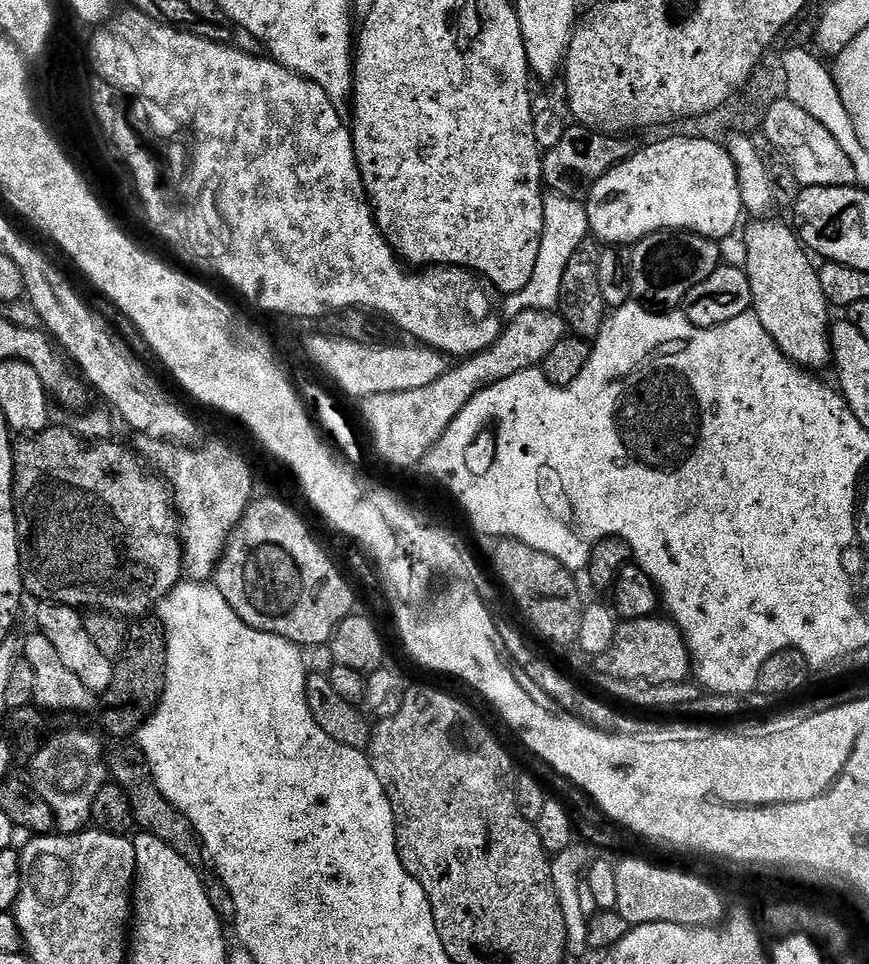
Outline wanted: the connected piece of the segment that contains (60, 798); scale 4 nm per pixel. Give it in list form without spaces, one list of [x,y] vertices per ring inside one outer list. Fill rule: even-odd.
[[[64,732],[61,736],[49,735],[33,758],[30,767],[30,783],[54,810],[57,829],[71,834],[89,827],[96,796],[104,788],[110,776],[110,768],[104,765],[104,748],[96,736],[88,732]]]

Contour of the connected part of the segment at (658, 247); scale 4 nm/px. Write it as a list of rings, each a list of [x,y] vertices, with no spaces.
[[[669,230],[642,237],[630,248],[632,296],[656,310],[679,305],[698,282],[706,282],[714,270],[722,267],[720,248],[717,241],[699,236],[697,232]]]

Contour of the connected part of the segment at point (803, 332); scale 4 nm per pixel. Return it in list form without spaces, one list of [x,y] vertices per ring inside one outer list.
[[[753,219],[744,236],[754,314],[762,326],[766,326],[766,334],[774,338],[778,350],[782,350],[787,360],[805,370],[829,367],[830,305],[822,290],[817,265],[812,265],[813,257],[806,251],[793,225],[772,219]]]

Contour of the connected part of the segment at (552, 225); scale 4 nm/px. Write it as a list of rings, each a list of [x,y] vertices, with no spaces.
[[[544,196],[544,229],[541,234],[541,248],[538,250],[538,260],[535,263],[533,277],[522,290],[503,297],[505,317],[511,318],[522,314],[526,310],[538,310],[549,306],[559,305],[562,290],[562,276],[566,271],[566,264],[583,240],[589,239],[587,207],[579,199],[571,196]]]

